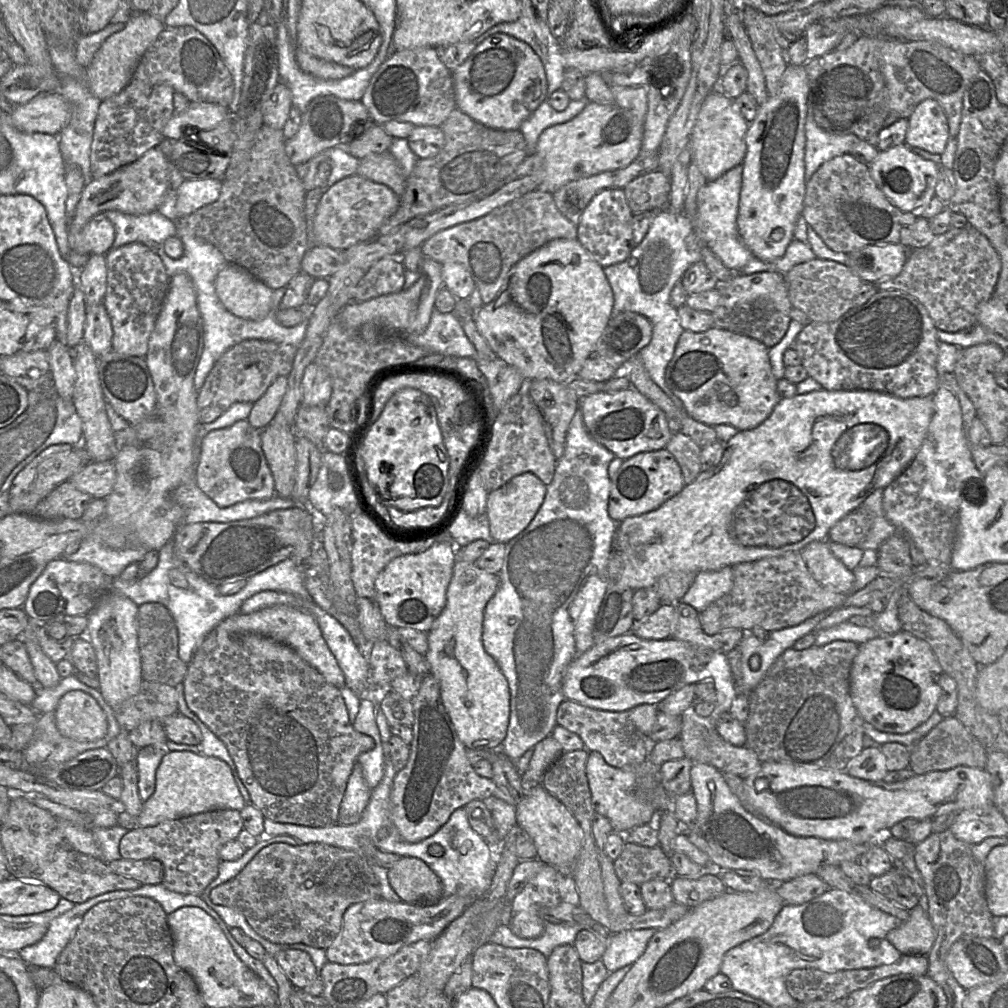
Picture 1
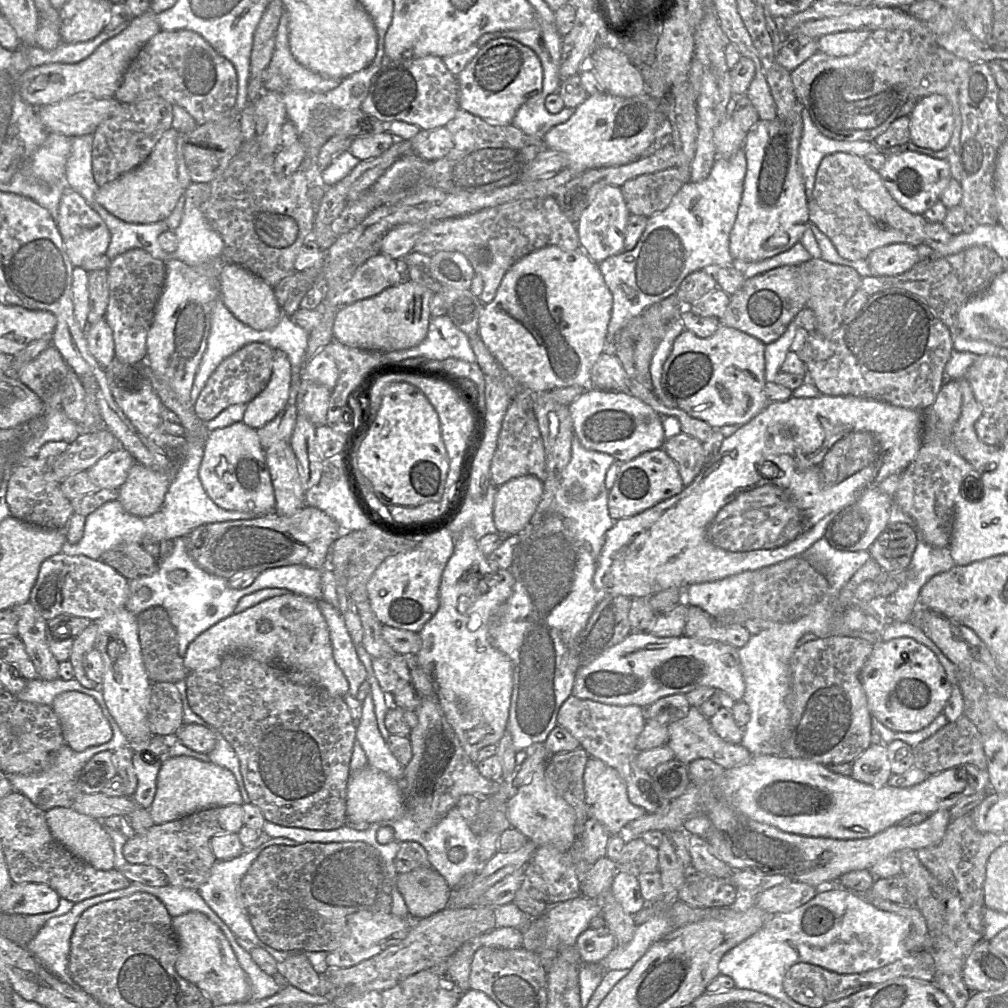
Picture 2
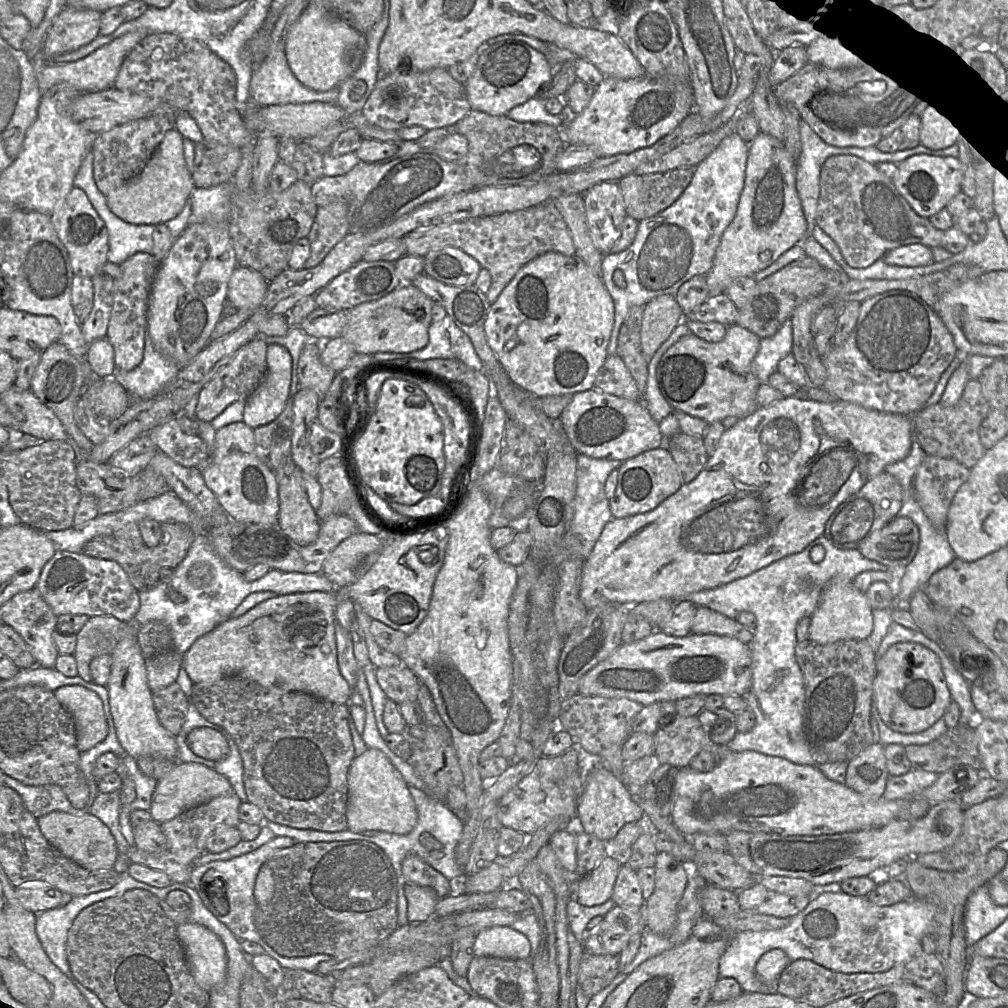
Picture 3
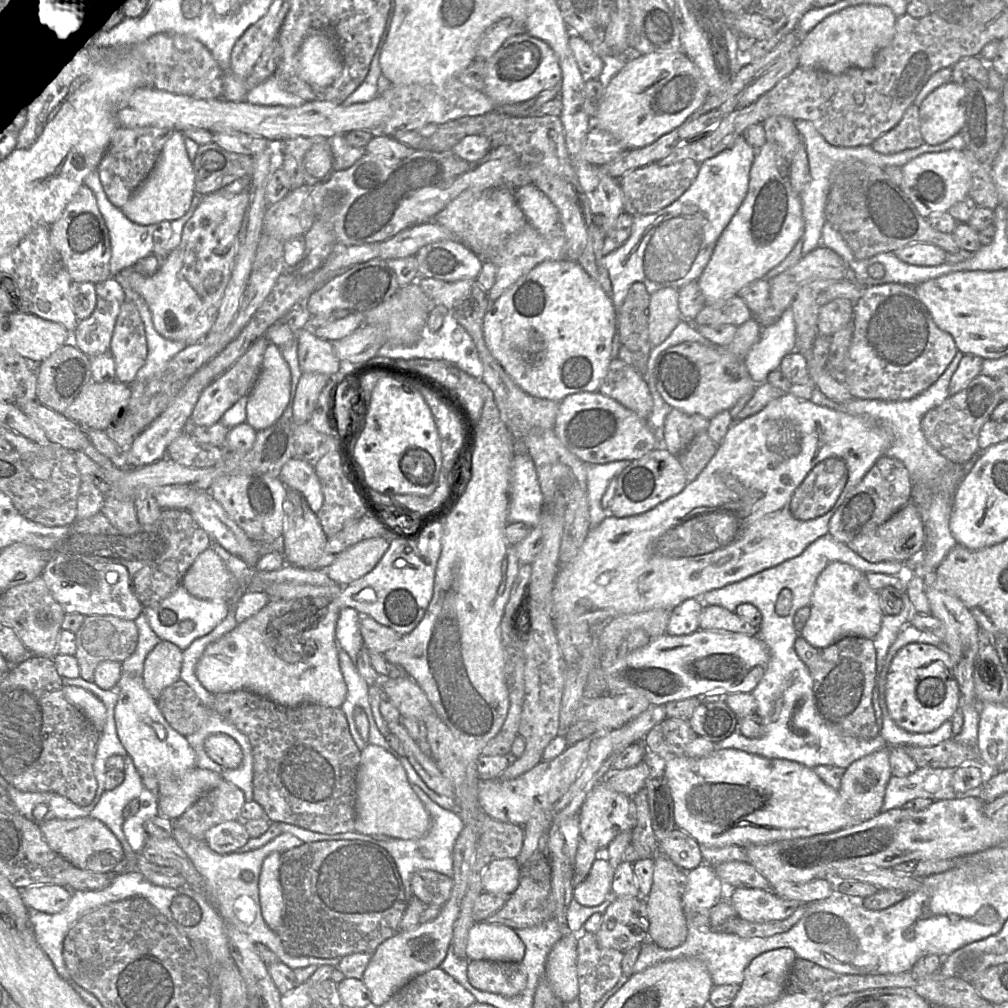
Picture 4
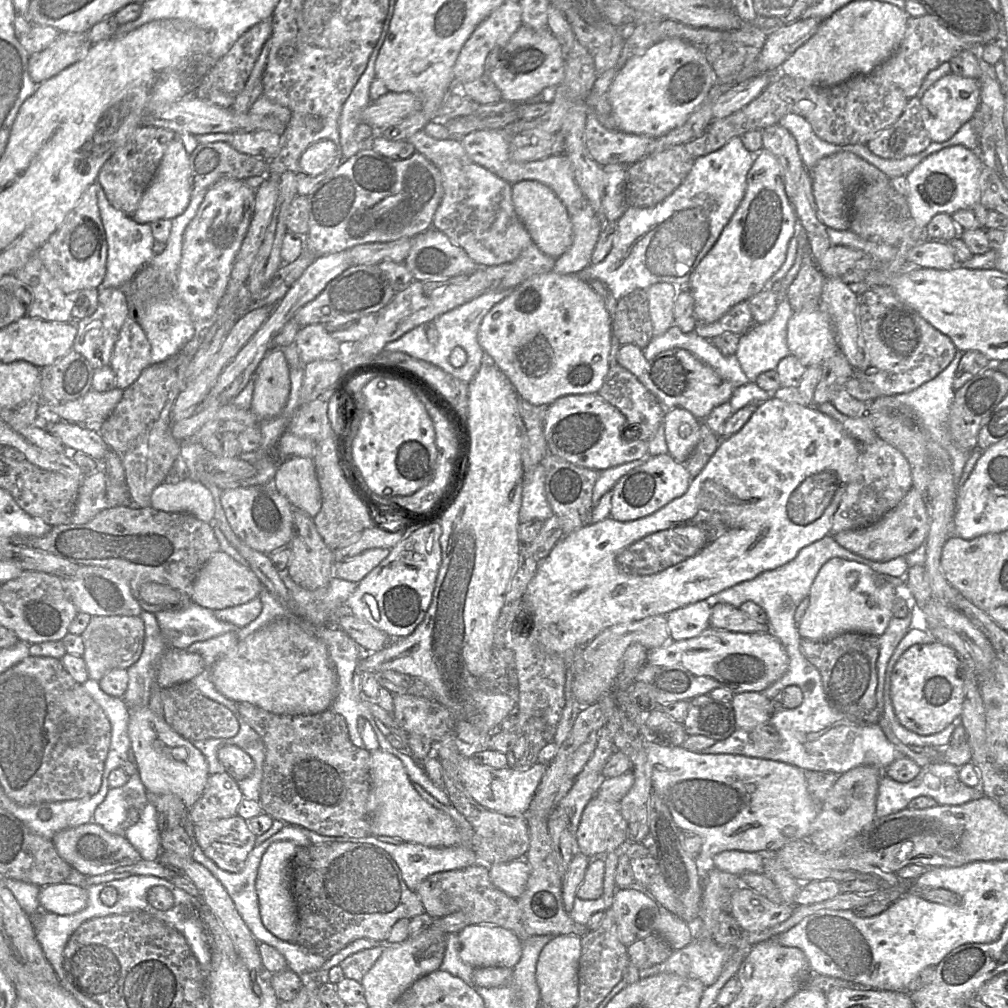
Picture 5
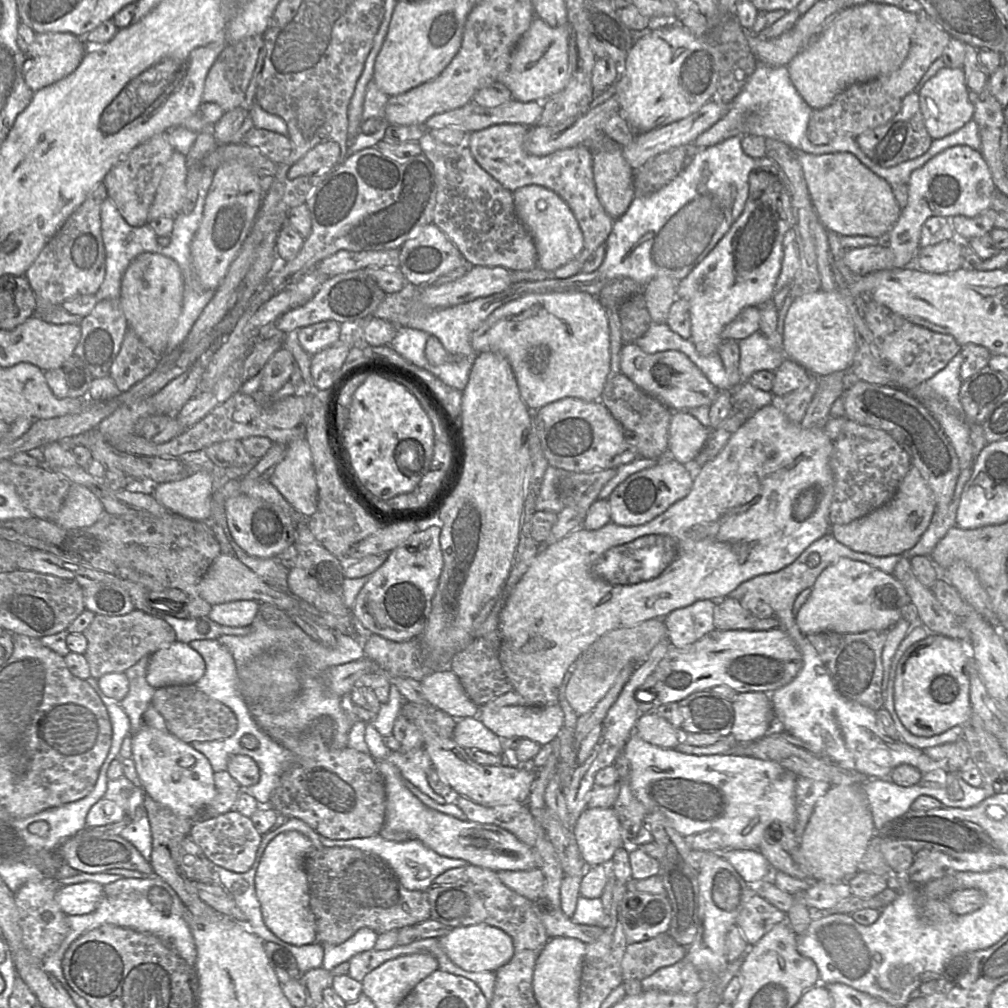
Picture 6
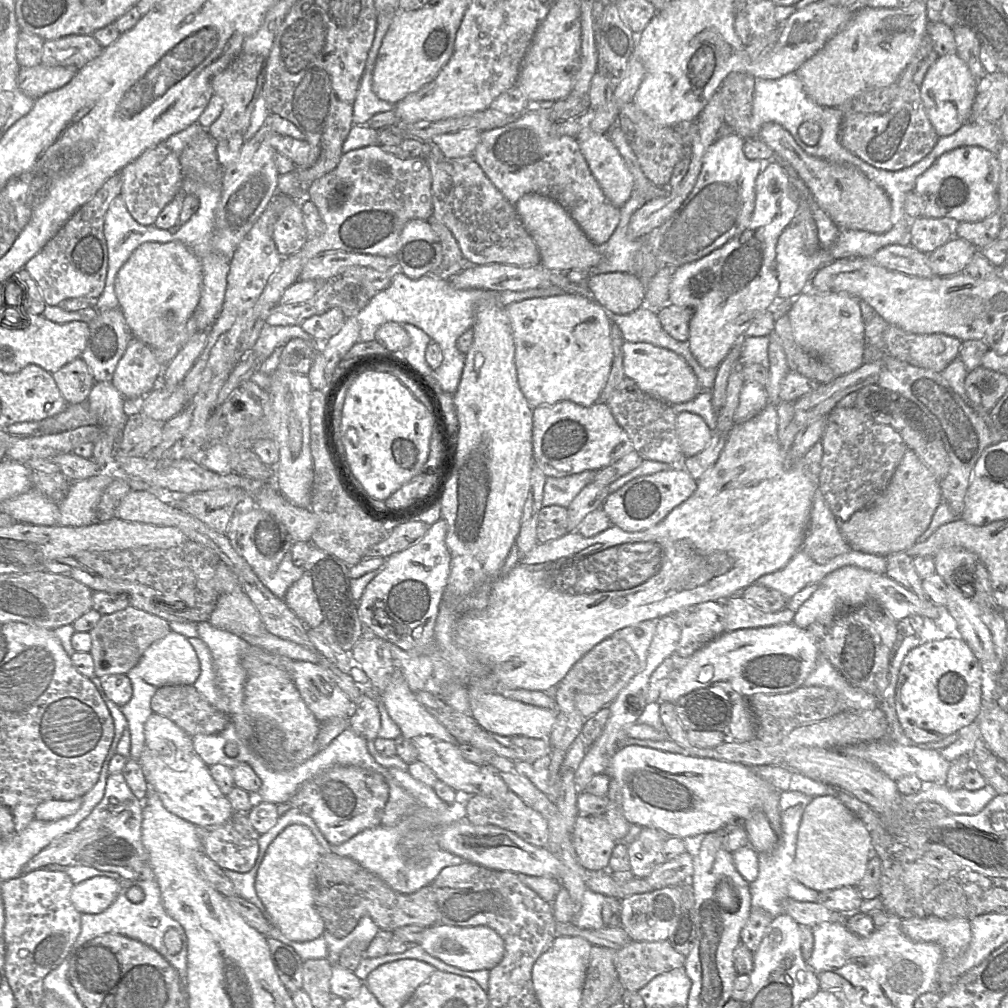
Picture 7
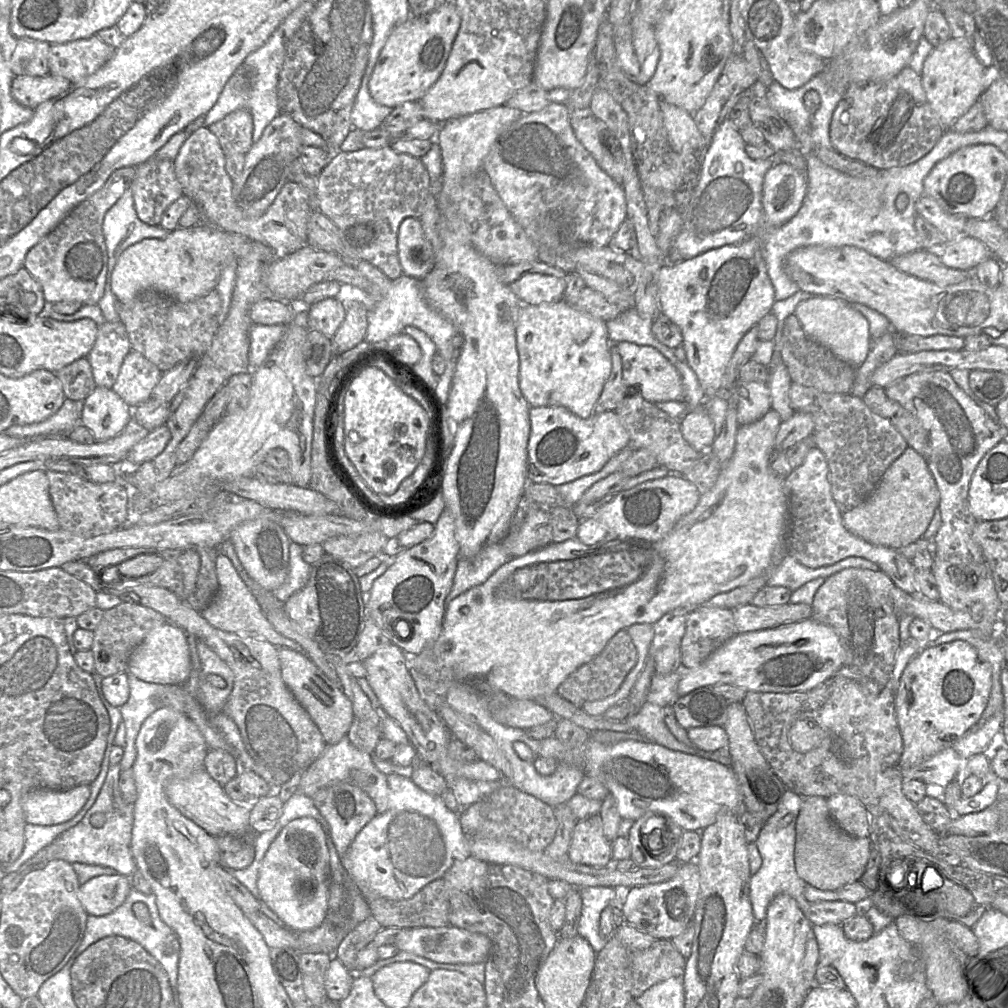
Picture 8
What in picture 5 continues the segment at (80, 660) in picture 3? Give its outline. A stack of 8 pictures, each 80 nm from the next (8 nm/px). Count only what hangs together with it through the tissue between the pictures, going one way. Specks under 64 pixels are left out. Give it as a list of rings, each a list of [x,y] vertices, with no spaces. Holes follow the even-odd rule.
[[[92,616],[81,634],[88,677],[99,681],[114,669],[127,669],[140,657],[144,643],[144,623],[139,616]]]

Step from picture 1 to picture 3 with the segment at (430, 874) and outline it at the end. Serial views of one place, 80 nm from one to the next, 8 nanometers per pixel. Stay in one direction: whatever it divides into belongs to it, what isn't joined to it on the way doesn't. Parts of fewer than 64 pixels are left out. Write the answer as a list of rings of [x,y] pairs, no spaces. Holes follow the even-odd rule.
[[[406,883],[404,890],[409,924],[422,923],[434,917],[435,906],[440,898],[432,888]]]

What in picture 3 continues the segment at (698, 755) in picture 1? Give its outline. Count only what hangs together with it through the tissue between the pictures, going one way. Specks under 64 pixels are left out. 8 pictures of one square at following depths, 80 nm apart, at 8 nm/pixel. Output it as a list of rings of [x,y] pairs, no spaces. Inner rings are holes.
[[[676,715],[671,722],[659,727],[653,734],[654,752],[661,764],[677,768],[687,767],[702,749],[715,752],[718,761],[728,750],[726,745],[713,743],[703,730],[697,716]]]

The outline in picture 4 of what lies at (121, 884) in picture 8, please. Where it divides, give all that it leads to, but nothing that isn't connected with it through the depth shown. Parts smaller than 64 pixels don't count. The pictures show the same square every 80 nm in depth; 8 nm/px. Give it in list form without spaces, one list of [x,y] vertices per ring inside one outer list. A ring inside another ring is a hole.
[[[44,884],[20,890],[20,895],[30,911],[55,914],[67,906],[72,891],[56,884]]]

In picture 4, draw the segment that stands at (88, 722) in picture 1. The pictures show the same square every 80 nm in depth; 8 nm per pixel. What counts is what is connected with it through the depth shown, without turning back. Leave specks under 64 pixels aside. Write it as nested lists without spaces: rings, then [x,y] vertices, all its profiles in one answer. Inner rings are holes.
[[[64,686],[66,699],[76,706],[101,734],[106,721],[104,704],[90,691],[76,686]]]

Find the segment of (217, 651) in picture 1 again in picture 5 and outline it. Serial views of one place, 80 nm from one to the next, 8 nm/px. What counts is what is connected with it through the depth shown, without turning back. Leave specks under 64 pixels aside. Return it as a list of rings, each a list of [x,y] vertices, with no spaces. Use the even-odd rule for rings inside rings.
[[[238,703],[238,712],[264,744],[265,762],[258,800],[264,813],[273,820],[301,826],[324,836],[372,835],[368,811],[371,793],[370,752],[351,742],[342,715],[331,709],[316,714],[280,715],[249,703]]]

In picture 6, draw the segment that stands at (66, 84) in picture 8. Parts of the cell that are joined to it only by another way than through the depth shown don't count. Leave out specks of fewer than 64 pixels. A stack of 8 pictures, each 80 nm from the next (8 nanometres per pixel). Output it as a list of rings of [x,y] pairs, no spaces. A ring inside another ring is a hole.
[[[78,41],[48,56],[28,57],[23,66],[25,82],[33,92],[51,85],[74,72],[86,52],[86,43]]]

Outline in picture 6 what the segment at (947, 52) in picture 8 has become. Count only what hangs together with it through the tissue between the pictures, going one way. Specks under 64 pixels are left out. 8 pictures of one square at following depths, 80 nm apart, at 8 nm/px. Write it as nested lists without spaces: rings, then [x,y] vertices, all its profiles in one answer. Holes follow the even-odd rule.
[[[941,68],[920,89],[920,108],[926,129],[933,140],[944,138],[974,117],[974,104],[970,99],[962,68]]]

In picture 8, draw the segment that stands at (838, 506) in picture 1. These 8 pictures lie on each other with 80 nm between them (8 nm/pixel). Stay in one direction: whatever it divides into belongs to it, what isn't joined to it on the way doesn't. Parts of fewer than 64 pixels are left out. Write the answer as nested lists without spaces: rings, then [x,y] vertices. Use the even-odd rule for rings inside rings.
[[[770,410],[759,420],[740,426],[736,435],[735,450],[732,458],[721,467],[715,485],[700,495],[696,507],[683,516],[672,530],[661,540],[648,542],[629,539],[610,533],[600,542],[586,545],[578,537],[560,543],[550,543],[547,546],[531,551],[525,555],[510,558],[484,583],[460,594],[446,605],[442,629],[439,637],[431,648],[431,653],[423,652],[411,657],[410,667],[426,675],[431,680],[441,680],[444,683],[470,683],[483,700],[484,692],[500,693],[508,698],[538,702],[544,697],[557,692],[559,685],[581,665],[595,658],[606,646],[608,641],[620,630],[625,630],[634,624],[655,624],[661,617],[677,608],[693,611],[705,605],[717,594],[728,592],[742,586],[751,579],[763,573],[773,565],[779,565],[787,555],[788,532],[788,494],[785,480],[770,469],[770,458],[774,451],[774,441],[782,419],[778,412]]]

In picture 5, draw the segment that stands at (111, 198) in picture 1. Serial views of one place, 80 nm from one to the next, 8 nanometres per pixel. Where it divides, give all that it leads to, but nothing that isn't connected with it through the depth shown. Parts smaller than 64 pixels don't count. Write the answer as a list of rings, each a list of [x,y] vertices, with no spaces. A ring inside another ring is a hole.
[[[178,134],[167,147],[156,173],[145,190],[132,219],[140,224],[151,224],[161,219],[169,219],[182,214],[191,200],[190,159]]]

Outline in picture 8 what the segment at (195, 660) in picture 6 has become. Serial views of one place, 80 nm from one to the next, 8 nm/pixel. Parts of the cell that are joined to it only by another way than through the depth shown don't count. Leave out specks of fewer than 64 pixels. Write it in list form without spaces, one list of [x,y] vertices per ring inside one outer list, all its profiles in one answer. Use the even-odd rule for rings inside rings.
[[[166,623],[151,629],[131,653],[126,672],[136,678],[161,685],[182,685],[188,679],[191,661],[187,635],[183,629]]]

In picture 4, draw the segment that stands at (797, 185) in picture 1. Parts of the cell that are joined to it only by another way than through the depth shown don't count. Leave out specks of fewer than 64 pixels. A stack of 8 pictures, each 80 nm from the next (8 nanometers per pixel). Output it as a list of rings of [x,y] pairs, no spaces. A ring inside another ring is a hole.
[[[765,142],[761,148],[756,150],[749,172],[747,194],[728,226],[722,232],[707,266],[697,280],[706,299],[706,304],[738,296],[743,287],[755,280],[763,279],[772,268],[786,258],[795,244],[802,238],[804,228],[802,202],[799,194],[794,191],[791,185],[790,166],[776,144]]]

